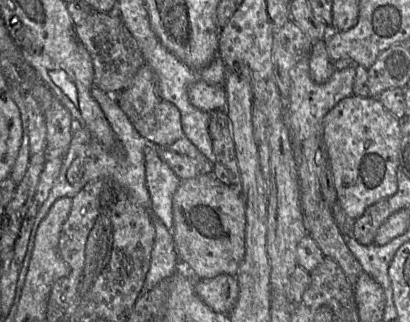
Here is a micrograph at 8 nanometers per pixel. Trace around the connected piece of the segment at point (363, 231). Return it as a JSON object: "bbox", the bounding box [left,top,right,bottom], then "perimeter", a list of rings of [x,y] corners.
{"bbox":[352,199,391,245],"perimeter":[[[381,199],[368,206],[355,220],[352,236],[362,245],[373,244],[379,227],[391,214],[388,199]]]}

